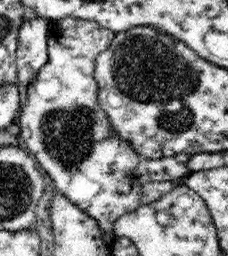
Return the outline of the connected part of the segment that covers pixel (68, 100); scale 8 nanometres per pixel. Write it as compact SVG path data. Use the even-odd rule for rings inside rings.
M72 17L49 19L48 60L38 74L26 86L26 102L20 110L20 136L26 143L27 152L34 154L37 164L54 181L60 191L72 204L91 216L98 223L105 238L114 240L113 226L121 217L142 206L143 187L148 182L174 181L187 176L189 154L176 154L170 158L143 158L134 148L115 132L108 117L98 103L98 83L95 79L95 60L108 48L115 32L101 27L91 20Z

